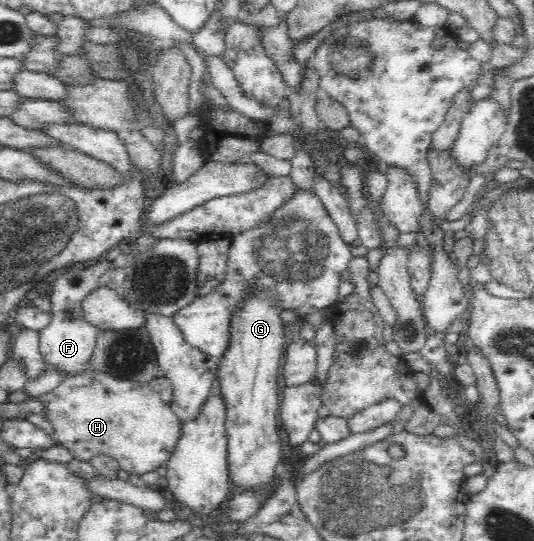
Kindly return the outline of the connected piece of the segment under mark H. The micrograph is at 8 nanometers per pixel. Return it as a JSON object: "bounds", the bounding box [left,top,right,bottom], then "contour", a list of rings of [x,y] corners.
{"bounds":[37,369,181,475],"contour":[[[86,369],[64,379],[54,391],[37,398],[43,403],[44,417],[52,424],[56,444],[70,450],[76,460],[92,460],[96,454],[107,454],[116,459],[121,470],[130,475],[142,475],[156,471],[158,466],[167,464],[181,434],[181,420],[152,389],[151,384],[140,381],[120,380],[110,374]]]}

